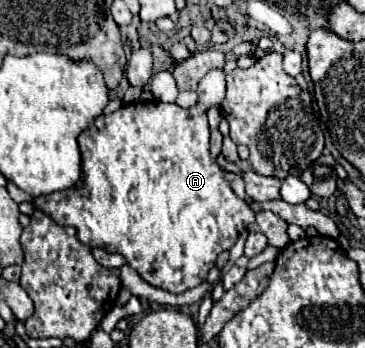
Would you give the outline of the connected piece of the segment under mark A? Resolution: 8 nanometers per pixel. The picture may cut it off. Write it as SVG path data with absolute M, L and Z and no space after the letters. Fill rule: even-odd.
M211 70L203 76L196 91L200 94L197 104L191 108L151 100L145 104L135 102L121 106L109 116L97 116L95 122L79 136L83 156L81 164L85 172L83 186L33 198L33 204L41 212L49 214L57 224L73 226L83 244L123 254L129 266L145 282L173 294L183 294L185 290L201 284L215 266L217 256L223 250L229 250L239 232L255 220L251 206L235 196L225 182L221 168L209 154L207 110L211 106L219 106L225 98L225 72Z

